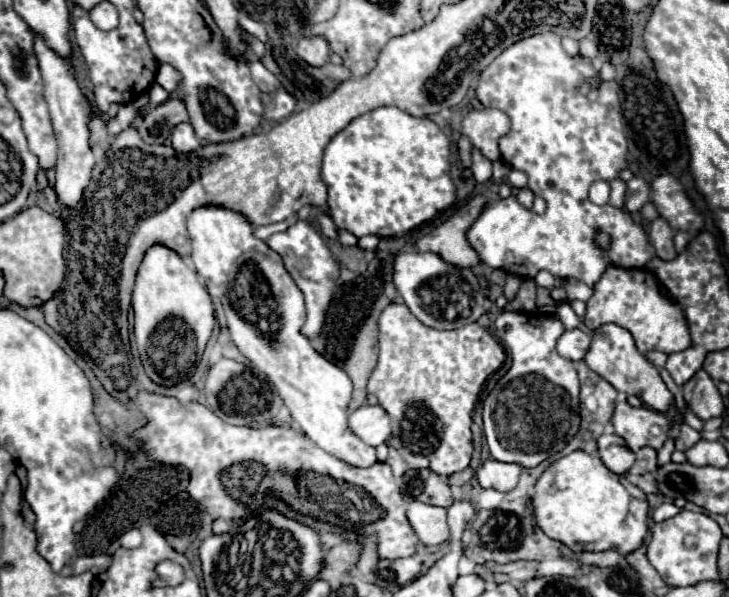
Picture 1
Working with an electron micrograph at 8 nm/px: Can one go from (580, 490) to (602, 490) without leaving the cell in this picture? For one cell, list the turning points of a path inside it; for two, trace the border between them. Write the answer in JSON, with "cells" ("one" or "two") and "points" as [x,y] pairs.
{"cells":"one","points":[[591,484]]}

